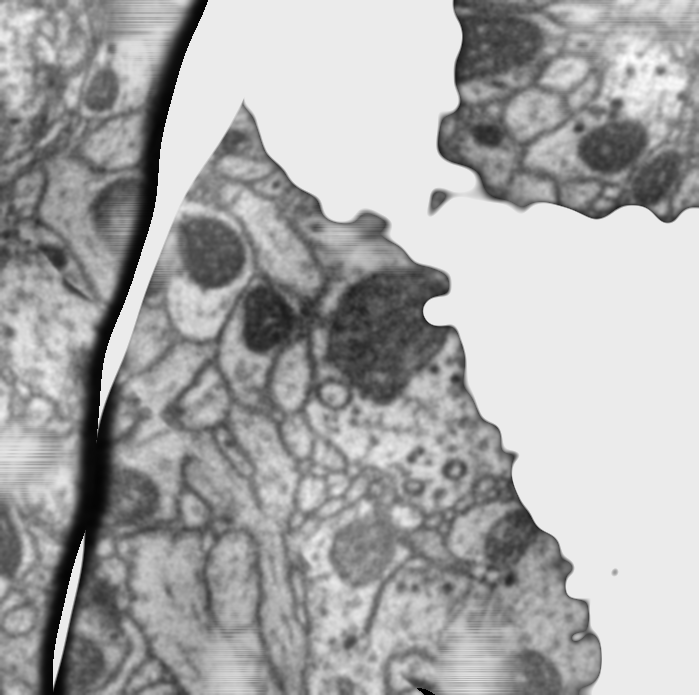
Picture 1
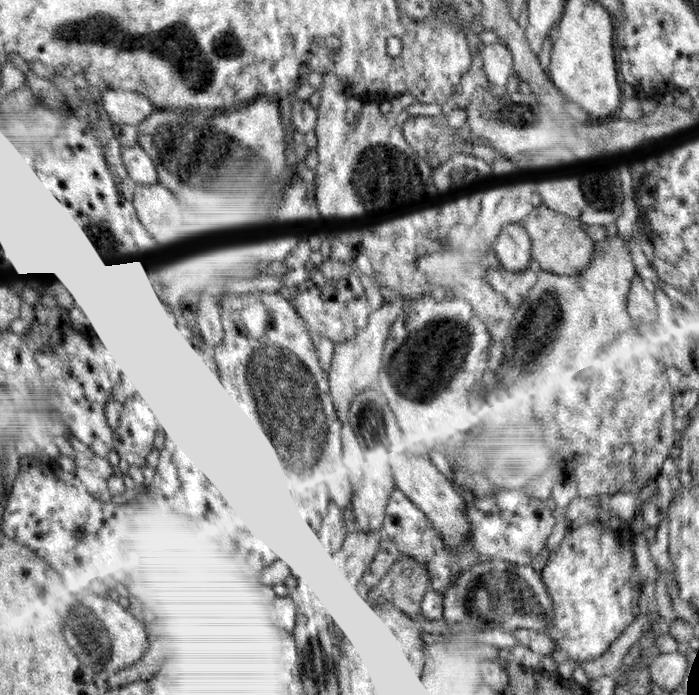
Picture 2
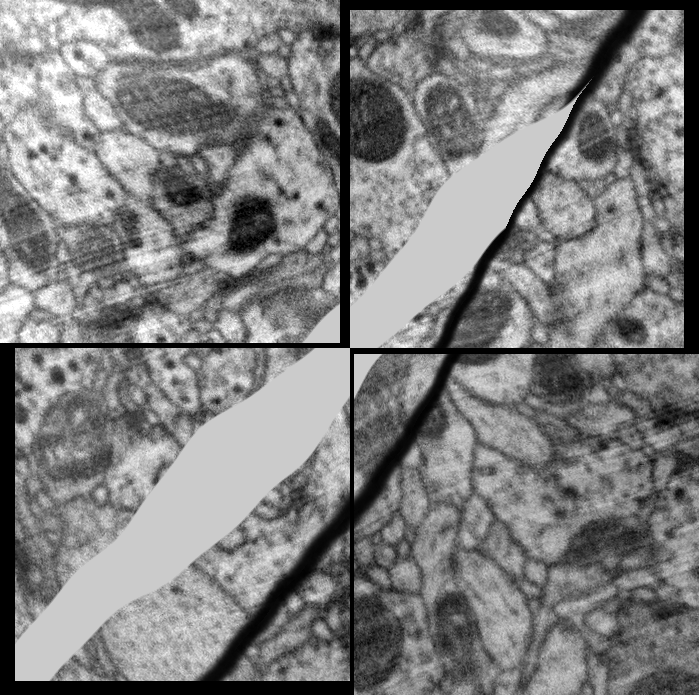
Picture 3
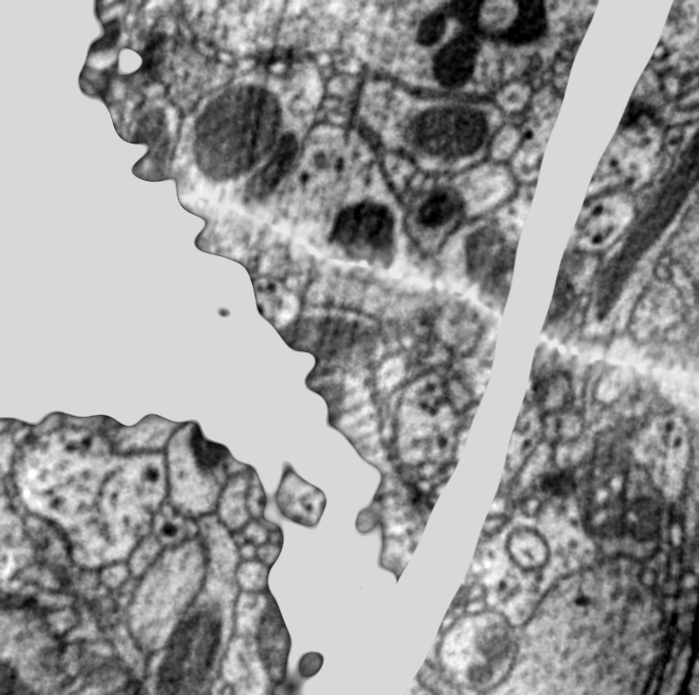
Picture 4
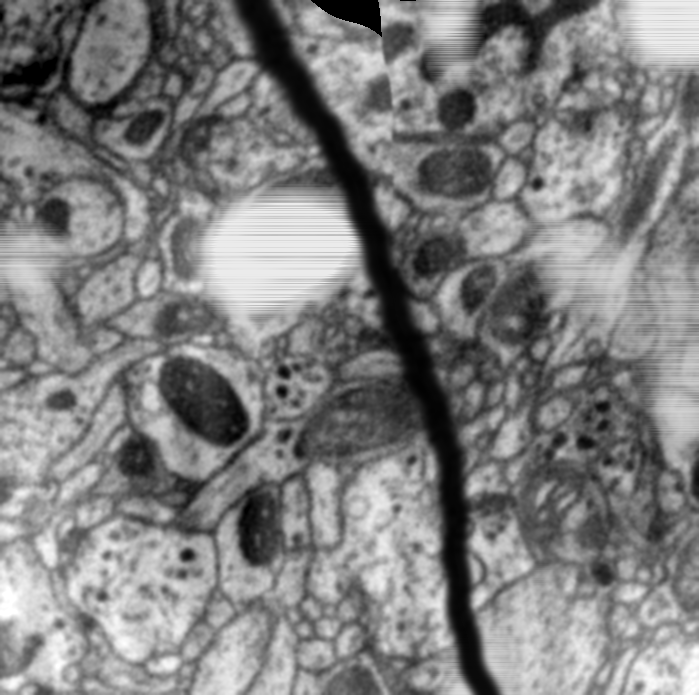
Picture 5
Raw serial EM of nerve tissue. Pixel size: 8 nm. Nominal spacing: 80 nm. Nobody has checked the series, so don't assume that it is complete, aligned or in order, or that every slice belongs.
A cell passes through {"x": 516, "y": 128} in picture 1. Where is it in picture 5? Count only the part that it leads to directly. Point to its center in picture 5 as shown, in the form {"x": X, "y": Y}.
{"x": 497, "y": 230}

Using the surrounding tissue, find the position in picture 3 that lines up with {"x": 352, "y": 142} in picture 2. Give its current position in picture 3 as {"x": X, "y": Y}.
{"x": 327, "y": 75}

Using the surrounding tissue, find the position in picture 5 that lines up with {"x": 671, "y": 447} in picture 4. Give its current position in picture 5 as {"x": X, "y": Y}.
{"x": 629, "y": 463}

